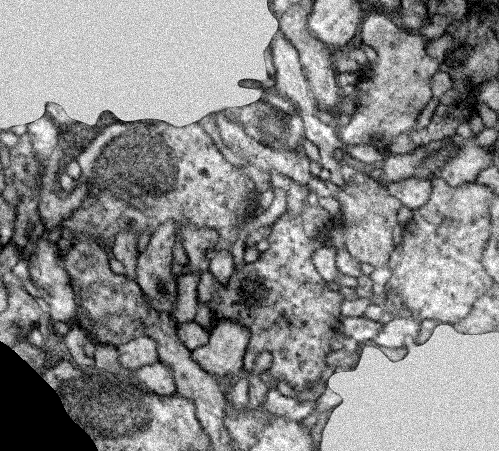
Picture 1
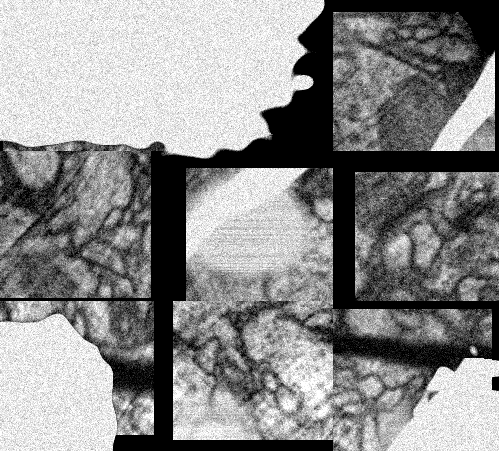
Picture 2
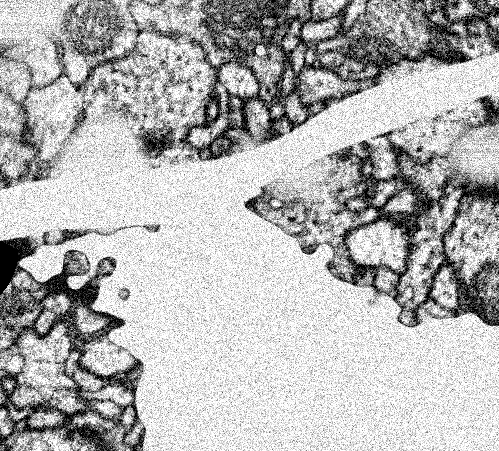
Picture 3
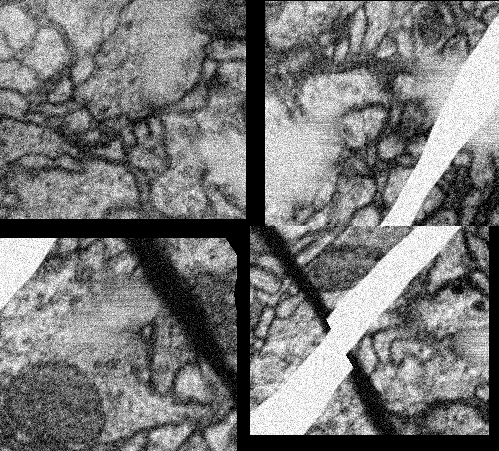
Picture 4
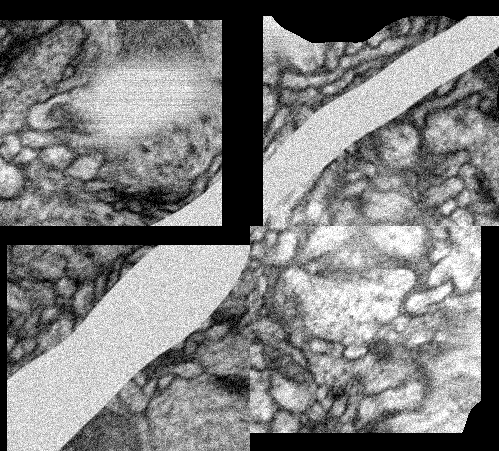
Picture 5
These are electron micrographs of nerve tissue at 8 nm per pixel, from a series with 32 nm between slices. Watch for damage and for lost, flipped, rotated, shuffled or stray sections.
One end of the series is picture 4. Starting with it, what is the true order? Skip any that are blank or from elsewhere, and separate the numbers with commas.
4, 2, 5, 3, 1

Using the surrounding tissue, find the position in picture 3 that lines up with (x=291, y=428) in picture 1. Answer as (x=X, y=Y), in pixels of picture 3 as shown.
(x=395, y=138)

